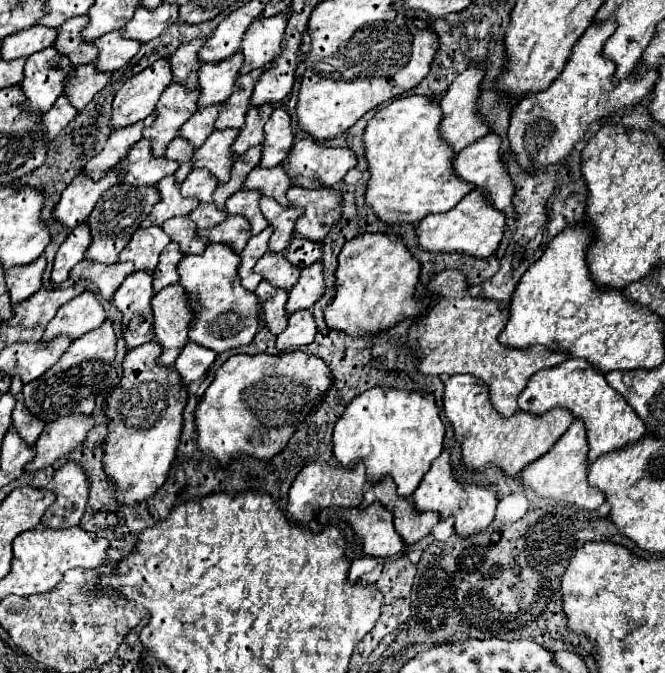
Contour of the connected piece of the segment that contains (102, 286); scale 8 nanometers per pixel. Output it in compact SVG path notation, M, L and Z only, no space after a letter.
M91 263L81 271L81 277L89 283L93 283L103 299L111 299L117 287L127 279L127 275L133 273L133 267L129 263L113 263L113 265L99 265Z

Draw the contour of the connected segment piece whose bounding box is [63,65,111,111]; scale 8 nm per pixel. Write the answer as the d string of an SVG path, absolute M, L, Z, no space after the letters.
M81 65L71 71L71 77L67 77L67 85L63 85L63 93L69 95L71 105L81 111L95 93L99 93L109 83L111 73L99 73L95 71L95 65Z

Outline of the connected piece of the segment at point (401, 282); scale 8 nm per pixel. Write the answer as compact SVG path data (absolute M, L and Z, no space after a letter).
M363 233L347 241L339 253L335 271L335 297L323 309L327 327L351 337L363 337L395 327L409 317L417 317L427 305L427 301L415 301L413 297L419 269L419 261L395 233Z

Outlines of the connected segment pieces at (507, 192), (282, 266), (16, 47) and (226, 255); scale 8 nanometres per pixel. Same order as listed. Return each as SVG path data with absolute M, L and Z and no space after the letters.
M489 133L485 135L483 139L475 141L473 145L465 147L455 159L453 159L453 173L459 175L459 179L467 181L467 183L473 183L477 191L483 193L485 201L493 207L493 209L507 209L511 205L511 197L513 197L513 185L511 185L511 179L507 177L505 173L505 165L501 161L501 155L499 155L499 145L501 145L501 139L495 135L495 133Z
M265 253L255 265L255 273L279 289L291 289L291 285L295 285L299 279L301 269L285 261L283 253Z
M35 25L11 37L5 37L1 41L1 59L13 61L19 57L29 57L31 53L37 53L37 51L43 51L53 45L55 33L57 33L55 29Z
M209 243L201 255L187 255L177 265L179 283L183 285L187 303L193 311L189 341L215 353L245 347L259 331L259 299L255 297L255 293L239 285L239 261L239 255L229 245Z

